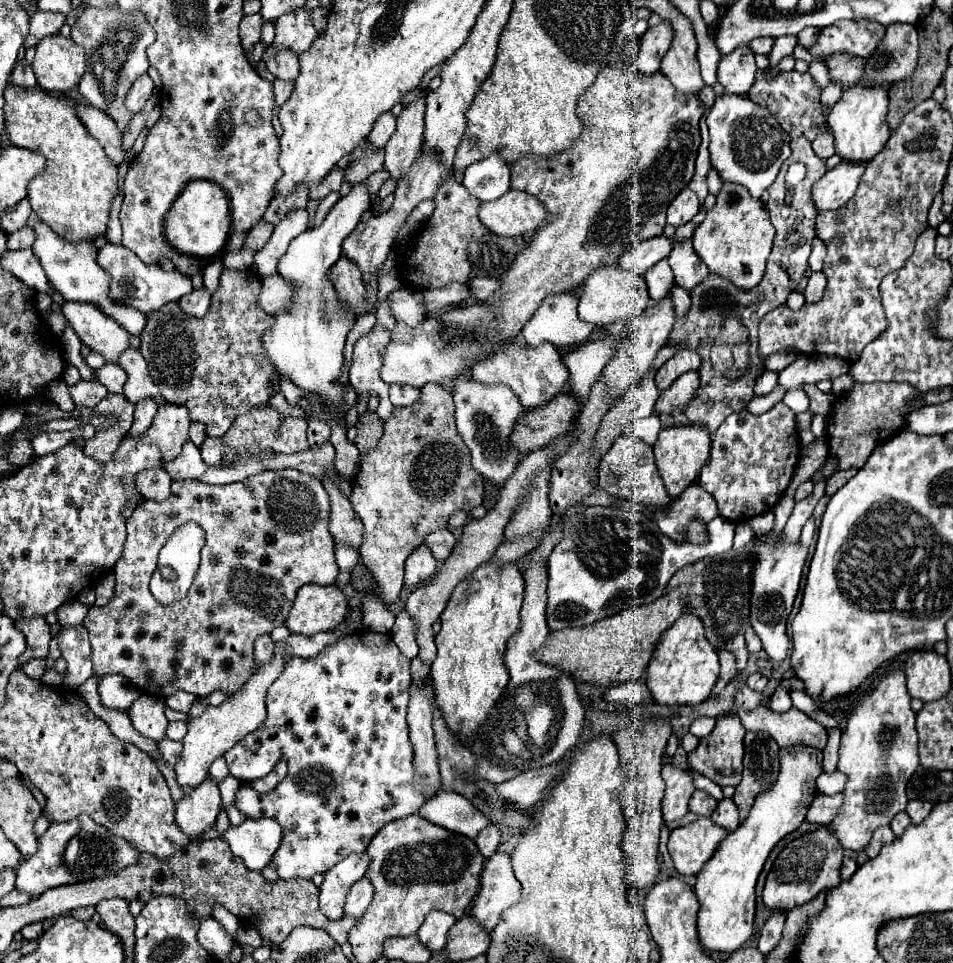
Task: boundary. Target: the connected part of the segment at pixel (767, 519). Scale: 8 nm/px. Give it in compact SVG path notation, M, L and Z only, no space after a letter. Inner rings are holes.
M763 512L763 514L755 516L755 518L751 518L747 524L749 524L751 530L759 536L759 534L765 534L765 532L769 532L769 530L773 528L773 520L775 520L773 512Z

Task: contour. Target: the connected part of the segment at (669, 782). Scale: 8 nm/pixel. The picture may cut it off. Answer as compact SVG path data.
M665 764L663 780L665 780L665 796L661 800L663 822L681 820L689 812L687 802L695 792L687 768L673 768L671 764Z

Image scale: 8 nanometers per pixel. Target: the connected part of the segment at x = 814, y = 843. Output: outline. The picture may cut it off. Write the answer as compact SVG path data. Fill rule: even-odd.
M821 826L813 832L805 832L789 842L777 856L763 888L763 902L769 910L787 912L813 900L823 888L839 886L839 868L843 860L843 846L835 840L835 832L829 826Z

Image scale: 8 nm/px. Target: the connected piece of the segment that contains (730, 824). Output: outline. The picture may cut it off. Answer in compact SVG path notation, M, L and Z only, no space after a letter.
M723 798L719 800L715 812L711 814L711 820L723 828L727 828L729 832L735 830L739 826L739 816L737 816L737 806L731 798Z

